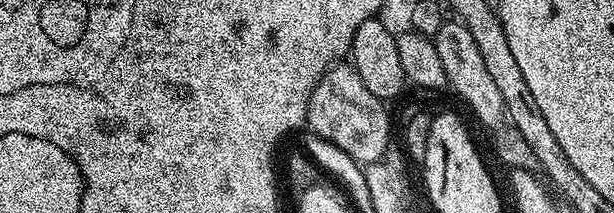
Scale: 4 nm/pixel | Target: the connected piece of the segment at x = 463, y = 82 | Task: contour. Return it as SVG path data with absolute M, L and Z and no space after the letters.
M443 21L440 25L440 33L432 38L436 45L436 53L440 53L440 62L444 64L444 73L449 90L454 90L464 102L470 106L470 111L486 127L503 126L506 119L506 106L504 97L500 97L500 89L496 89L483 58L480 57L480 49L476 46L476 37L461 21Z

